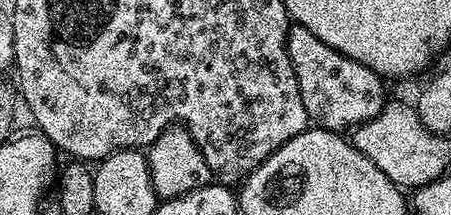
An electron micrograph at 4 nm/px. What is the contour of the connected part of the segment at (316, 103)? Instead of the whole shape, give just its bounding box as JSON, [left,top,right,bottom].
[286,25,388,132]

